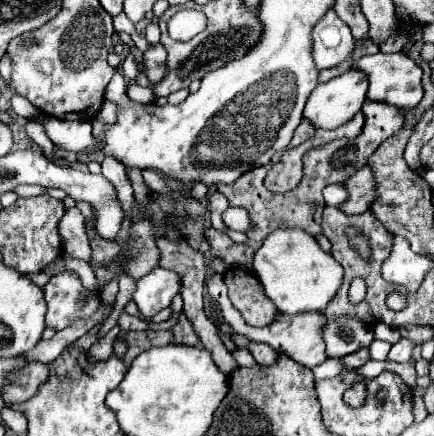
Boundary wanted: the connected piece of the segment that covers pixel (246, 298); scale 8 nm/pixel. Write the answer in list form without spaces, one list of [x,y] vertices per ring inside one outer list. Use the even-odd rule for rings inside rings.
[[[229,269],[225,273],[225,283],[229,287],[231,303],[251,327],[265,327],[273,323],[277,307],[265,297],[257,277],[247,271]]]

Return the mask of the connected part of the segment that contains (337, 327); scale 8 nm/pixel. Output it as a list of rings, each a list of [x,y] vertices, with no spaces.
[[[353,315],[331,317],[323,325],[323,341],[327,345],[327,357],[345,357],[371,345],[373,327],[367,327],[367,323]]]

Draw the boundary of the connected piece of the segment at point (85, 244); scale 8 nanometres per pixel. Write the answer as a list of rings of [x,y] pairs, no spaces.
[[[77,207],[67,209],[59,221],[59,235],[63,239],[63,249],[69,255],[89,261],[91,259],[91,247],[89,247],[89,239],[85,233],[83,221],[85,221],[85,217]]]

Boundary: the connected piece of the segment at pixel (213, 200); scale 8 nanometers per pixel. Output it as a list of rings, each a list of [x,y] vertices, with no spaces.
[[[218,191],[212,195],[207,195],[207,197],[209,200],[208,210],[210,212],[210,219],[213,227],[219,229],[219,231],[225,231],[225,225],[223,225],[223,221],[221,221],[220,214],[229,207],[228,200]]]

